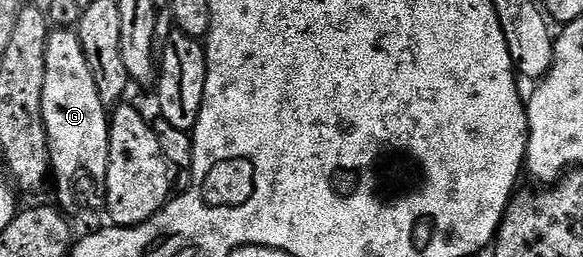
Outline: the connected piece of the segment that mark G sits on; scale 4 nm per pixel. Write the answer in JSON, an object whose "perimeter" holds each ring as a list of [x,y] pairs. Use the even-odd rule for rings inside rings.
{"perimeter":[[[55,28],[46,44],[42,118],[50,148],[52,185],[54,181],[58,188],[57,204],[67,214],[74,213],[81,205],[89,203],[97,185],[99,188],[106,184],[110,117],[107,107],[100,101],[100,91],[77,32],[70,29]]]}

